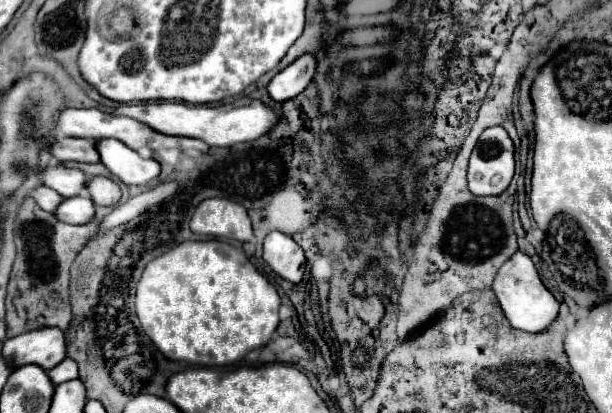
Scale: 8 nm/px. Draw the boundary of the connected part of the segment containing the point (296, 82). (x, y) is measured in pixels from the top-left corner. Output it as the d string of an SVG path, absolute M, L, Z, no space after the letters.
M302 55L300 59L296 59L290 67L282 69L270 81L268 85L270 97L278 103L296 97L298 93L302 93L308 87L314 71L316 71L316 59L312 55Z

